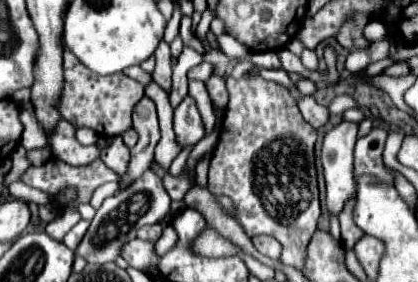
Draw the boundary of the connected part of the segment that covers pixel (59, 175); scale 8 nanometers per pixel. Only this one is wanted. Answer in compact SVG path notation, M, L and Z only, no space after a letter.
M49 157L41 167L29 167L21 179L51 197L57 197L65 189L75 189L77 197L69 201L65 209L77 209L81 203L89 203L93 191L99 185L107 181L119 181L119 175L101 159L95 159L83 167L71 167L57 157Z

